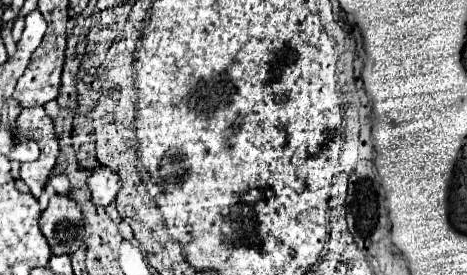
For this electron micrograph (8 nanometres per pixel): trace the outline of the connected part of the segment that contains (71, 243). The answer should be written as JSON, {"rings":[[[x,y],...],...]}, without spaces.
{"rings":[[[52,195],[50,203],[48,203],[48,209],[40,217],[40,229],[42,229],[44,237],[48,239],[54,255],[72,255],[84,241],[82,211],[76,205],[76,201],[70,199],[68,195]]]}

